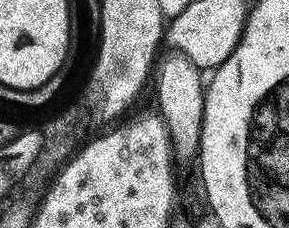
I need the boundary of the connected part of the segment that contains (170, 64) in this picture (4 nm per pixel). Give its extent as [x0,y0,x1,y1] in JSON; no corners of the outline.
[154,53,205,163]

